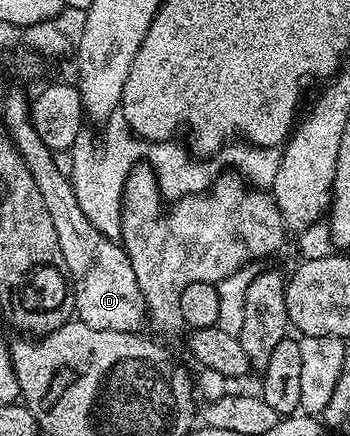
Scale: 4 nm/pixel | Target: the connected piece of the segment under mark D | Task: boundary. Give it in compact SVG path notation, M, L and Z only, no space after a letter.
M128 255L117 262L101 258L101 262L89 268L84 276L85 283L82 284L77 298L75 294L75 306L77 302L77 310L81 313L77 314L84 325L94 326L96 330L114 330L124 334L140 331L140 326L146 325L143 293L136 283L135 272Z

